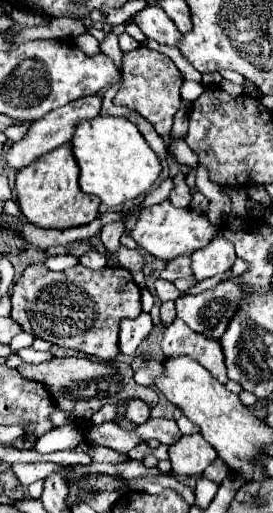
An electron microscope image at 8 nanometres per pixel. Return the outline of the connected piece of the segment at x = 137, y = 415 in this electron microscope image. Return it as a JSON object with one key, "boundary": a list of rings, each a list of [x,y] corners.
{"boundary":[[[132,399],[128,403],[128,409],[126,409],[124,417],[128,417],[130,421],[134,421],[134,423],[140,425],[140,423],[144,423],[150,417],[150,407],[144,405],[144,403],[140,403],[140,399]]]}

